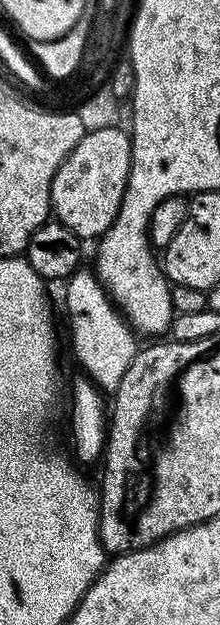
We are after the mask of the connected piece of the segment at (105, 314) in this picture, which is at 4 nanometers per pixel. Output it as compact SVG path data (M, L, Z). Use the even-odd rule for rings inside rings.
M80 267L65 282L66 317L70 320L70 345L74 348L74 357L86 373L85 376L98 386L103 394L113 395L120 387L128 367L132 367L132 359L136 359L140 348L139 334L134 332L130 322L122 315L121 309L106 294L106 289L98 282L98 274L93 268Z

